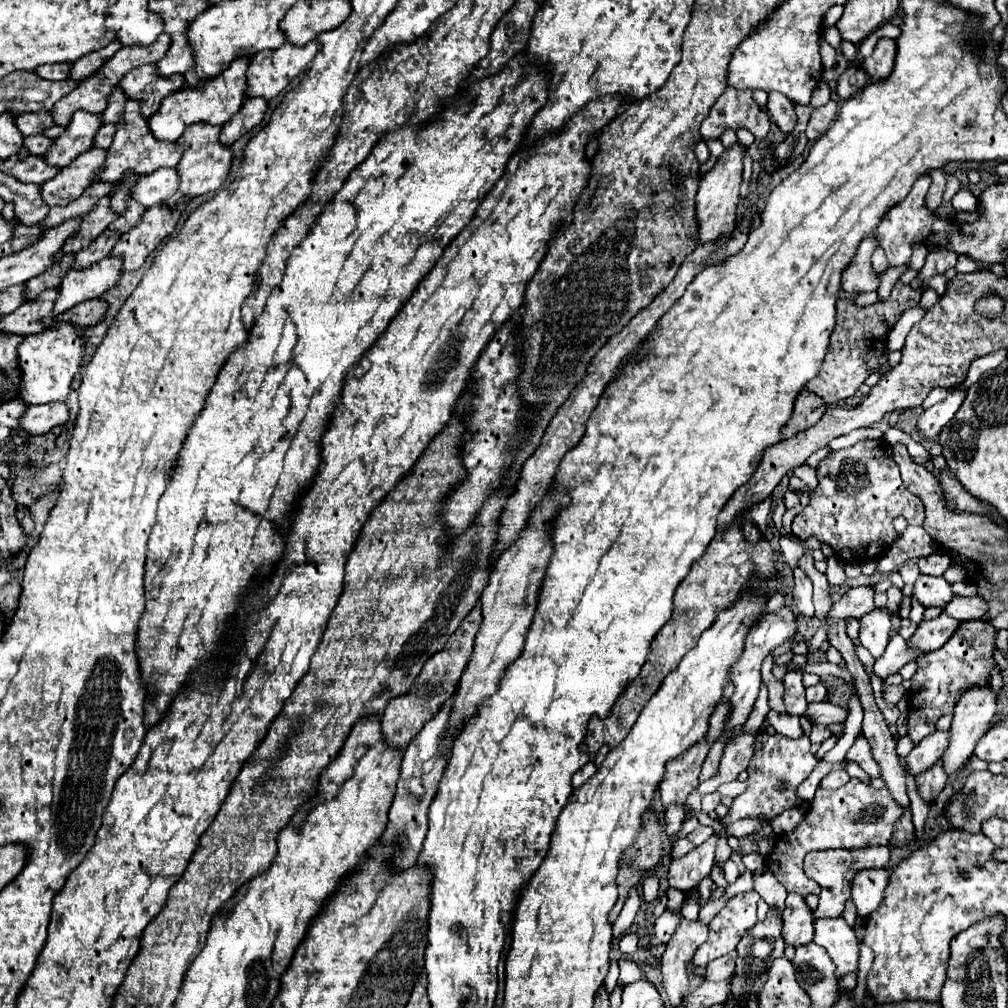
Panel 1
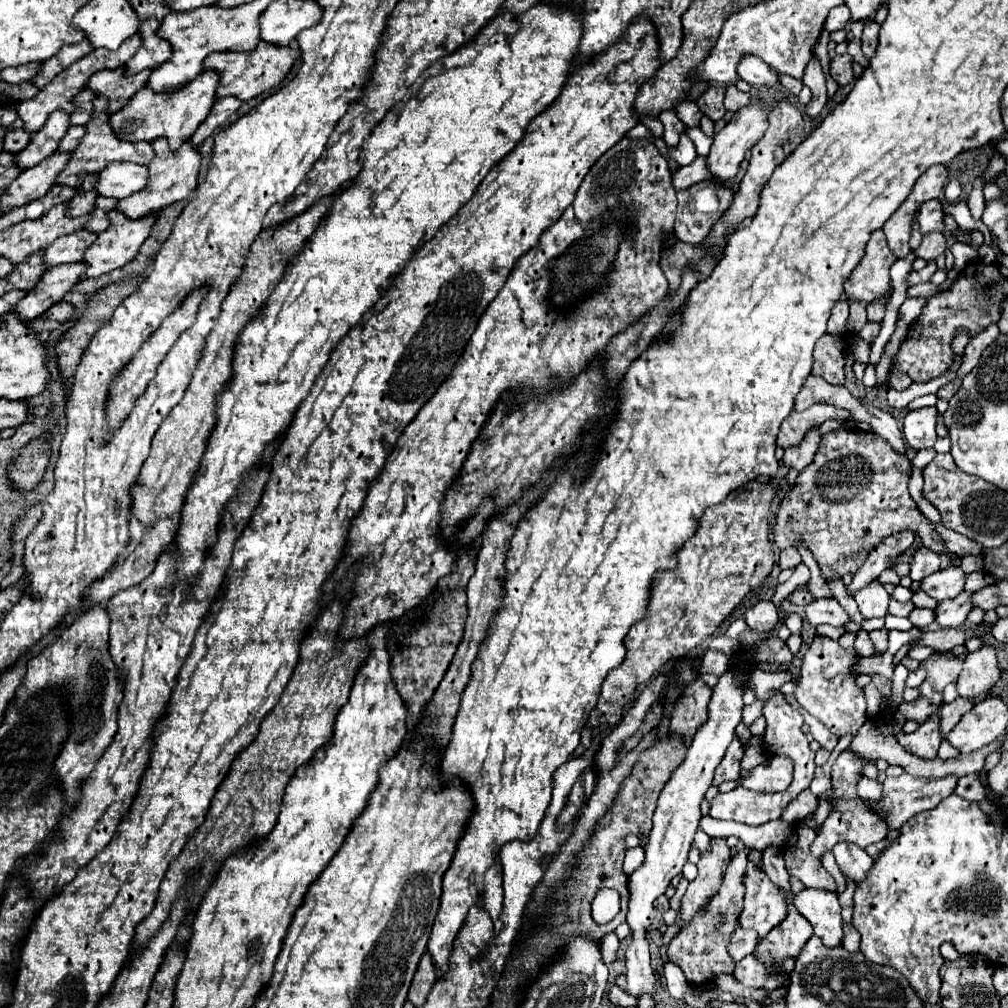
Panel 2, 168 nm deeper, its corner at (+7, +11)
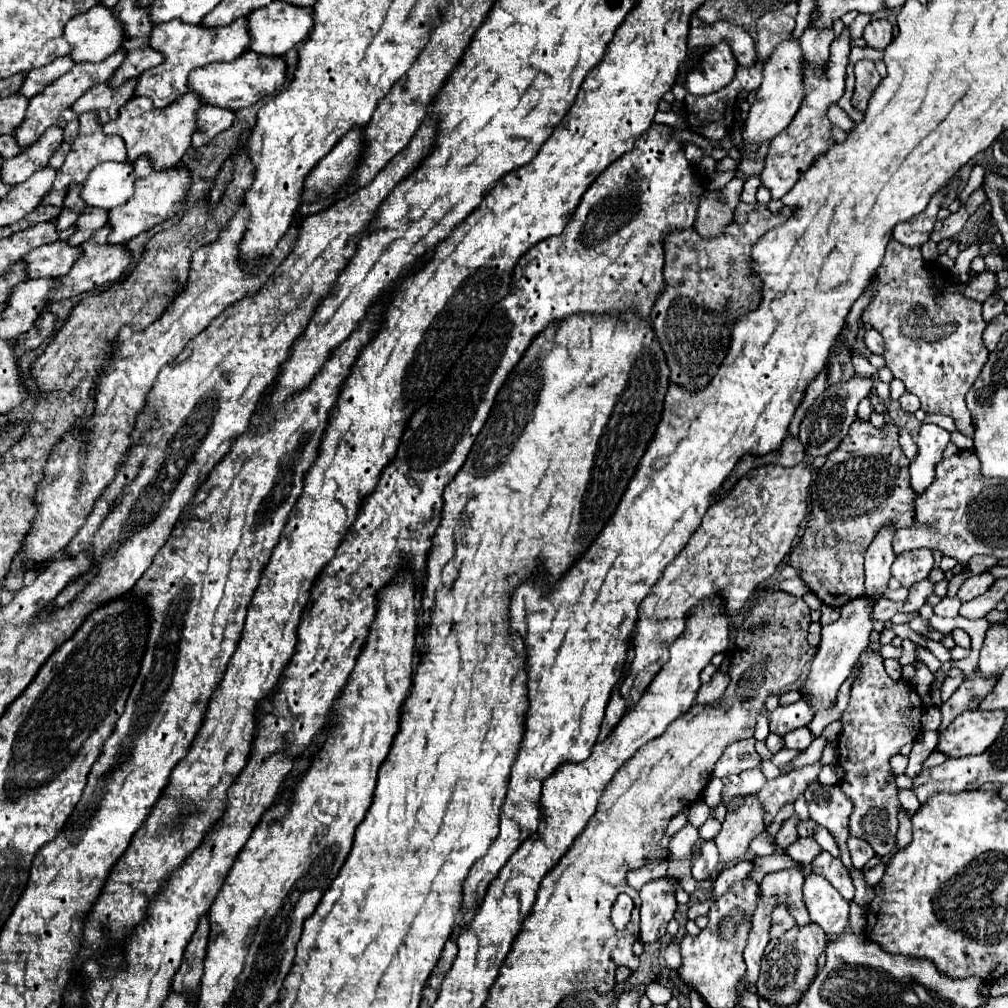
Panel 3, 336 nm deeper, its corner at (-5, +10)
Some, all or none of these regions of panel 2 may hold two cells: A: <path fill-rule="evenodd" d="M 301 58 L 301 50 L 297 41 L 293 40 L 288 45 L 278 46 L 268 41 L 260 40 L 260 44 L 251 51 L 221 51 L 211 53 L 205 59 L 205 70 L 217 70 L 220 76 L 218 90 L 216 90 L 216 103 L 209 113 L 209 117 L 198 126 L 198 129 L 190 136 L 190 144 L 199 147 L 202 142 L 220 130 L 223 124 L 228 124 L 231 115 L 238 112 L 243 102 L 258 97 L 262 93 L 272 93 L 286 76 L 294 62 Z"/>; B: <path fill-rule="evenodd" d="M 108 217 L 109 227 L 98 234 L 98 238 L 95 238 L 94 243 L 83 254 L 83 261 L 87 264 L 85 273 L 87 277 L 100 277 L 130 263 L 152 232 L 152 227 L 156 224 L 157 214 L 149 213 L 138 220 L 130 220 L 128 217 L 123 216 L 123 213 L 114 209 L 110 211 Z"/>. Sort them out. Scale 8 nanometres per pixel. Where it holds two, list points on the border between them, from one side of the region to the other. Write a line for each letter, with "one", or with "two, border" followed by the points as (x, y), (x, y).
A: two, border (217, 98), (233, 95), (243, 101)
B: one

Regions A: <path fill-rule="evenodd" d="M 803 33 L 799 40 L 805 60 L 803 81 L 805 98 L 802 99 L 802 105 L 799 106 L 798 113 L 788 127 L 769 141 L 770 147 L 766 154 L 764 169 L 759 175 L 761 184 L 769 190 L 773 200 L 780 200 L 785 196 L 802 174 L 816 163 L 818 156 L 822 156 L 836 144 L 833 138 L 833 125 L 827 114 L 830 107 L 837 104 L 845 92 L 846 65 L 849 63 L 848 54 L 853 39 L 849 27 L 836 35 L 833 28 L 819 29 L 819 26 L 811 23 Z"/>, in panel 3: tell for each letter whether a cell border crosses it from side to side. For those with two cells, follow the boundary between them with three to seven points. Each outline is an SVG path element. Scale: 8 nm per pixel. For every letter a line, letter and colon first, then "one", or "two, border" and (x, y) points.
A: two, border (836, 35), (829, 43), (828, 60), (821, 68), (815, 68), (810, 63), (805, 63)

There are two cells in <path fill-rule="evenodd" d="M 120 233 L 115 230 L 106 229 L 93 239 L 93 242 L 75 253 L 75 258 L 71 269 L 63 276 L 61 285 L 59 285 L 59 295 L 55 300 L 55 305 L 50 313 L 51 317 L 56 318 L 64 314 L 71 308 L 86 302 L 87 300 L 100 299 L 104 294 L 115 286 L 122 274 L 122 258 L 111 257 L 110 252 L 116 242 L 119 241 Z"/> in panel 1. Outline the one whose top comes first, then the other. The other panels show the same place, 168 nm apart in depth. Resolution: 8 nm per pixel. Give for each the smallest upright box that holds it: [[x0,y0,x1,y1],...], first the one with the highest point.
[[71,229,120,270],[50,256,122,318]]

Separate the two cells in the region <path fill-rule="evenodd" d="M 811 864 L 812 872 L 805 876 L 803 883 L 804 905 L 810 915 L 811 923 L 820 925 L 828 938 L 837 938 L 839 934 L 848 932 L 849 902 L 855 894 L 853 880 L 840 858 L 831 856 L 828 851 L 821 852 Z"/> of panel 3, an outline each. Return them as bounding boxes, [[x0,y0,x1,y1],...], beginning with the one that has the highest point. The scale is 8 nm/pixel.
[[811,851,855,903],[803,871,849,938]]

